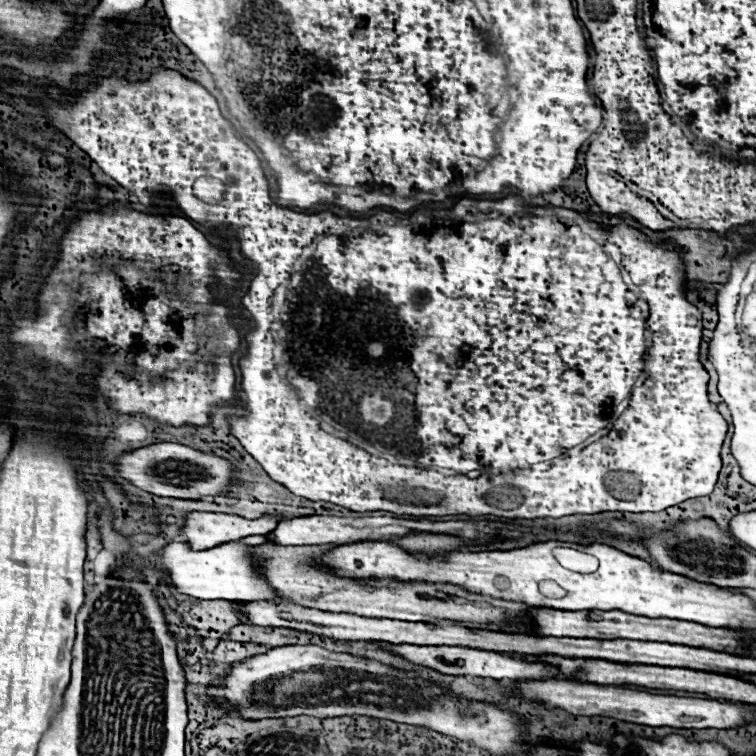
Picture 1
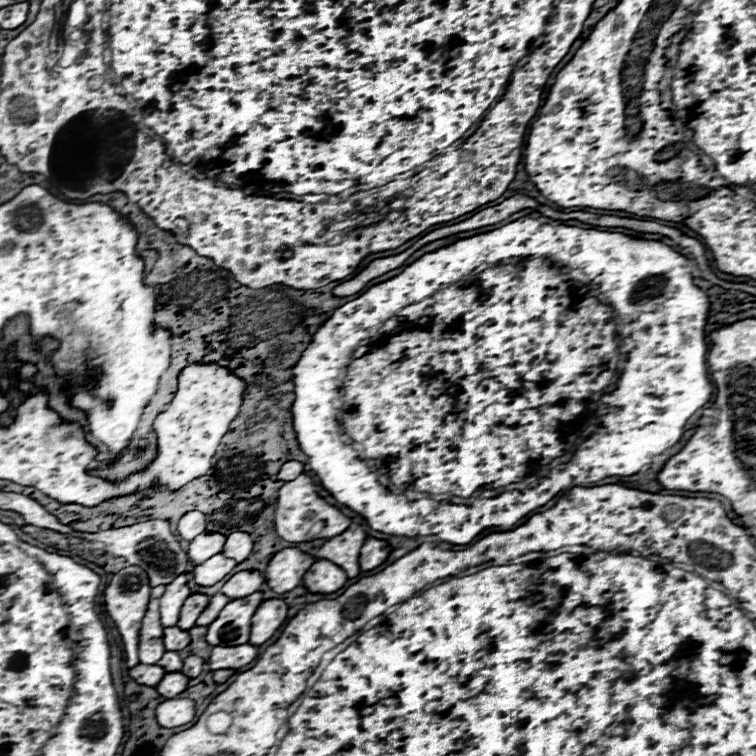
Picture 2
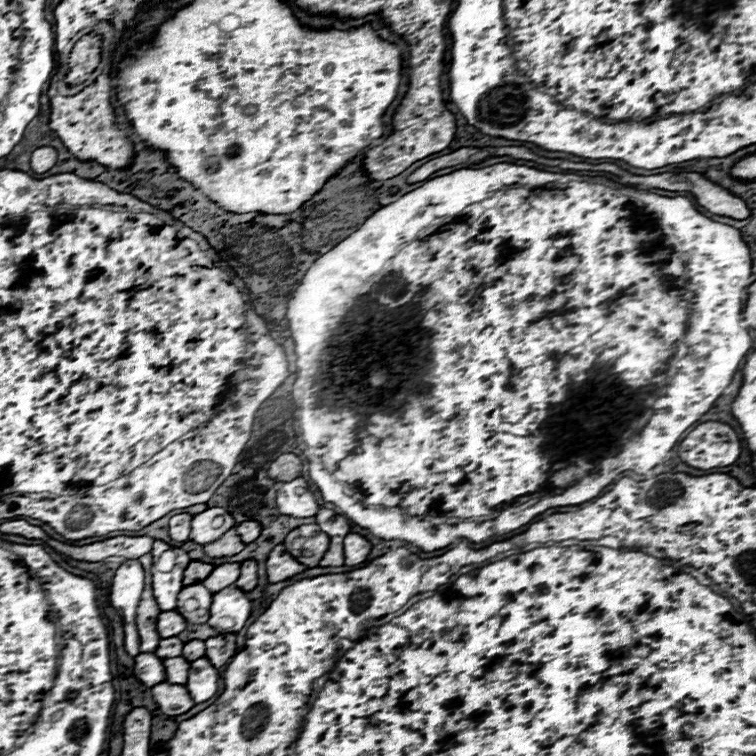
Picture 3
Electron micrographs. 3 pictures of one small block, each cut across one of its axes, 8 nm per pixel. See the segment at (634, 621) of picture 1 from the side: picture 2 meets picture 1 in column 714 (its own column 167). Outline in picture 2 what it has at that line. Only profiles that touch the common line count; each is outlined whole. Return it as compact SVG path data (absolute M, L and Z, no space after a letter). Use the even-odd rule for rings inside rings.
M178 626L164 630L164 646L166 650L182 650L190 644L190 634L186 630L180 630Z

